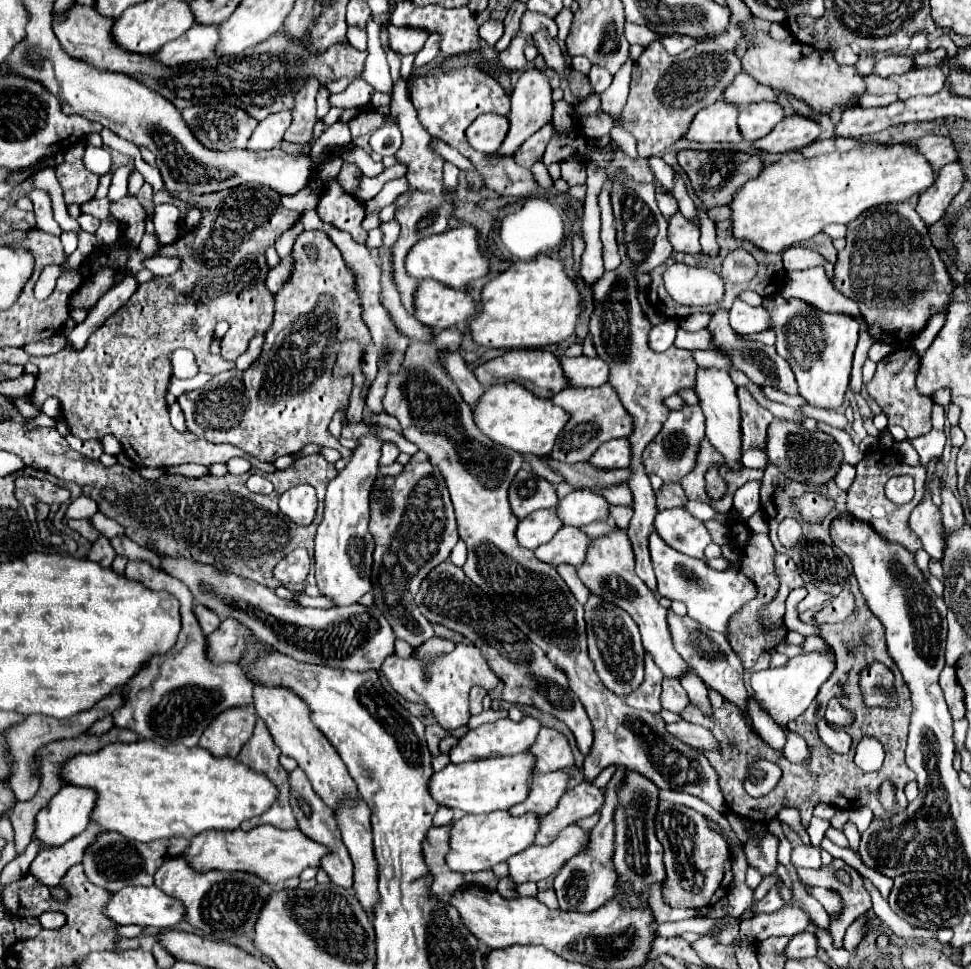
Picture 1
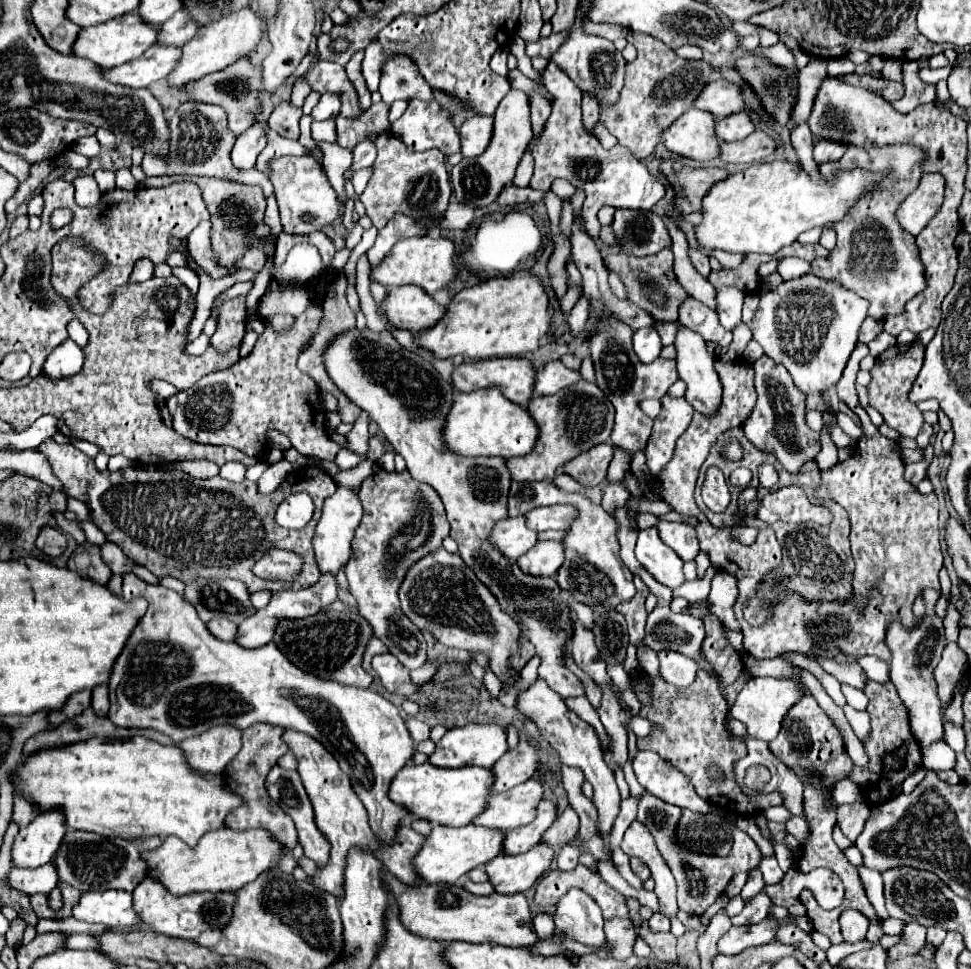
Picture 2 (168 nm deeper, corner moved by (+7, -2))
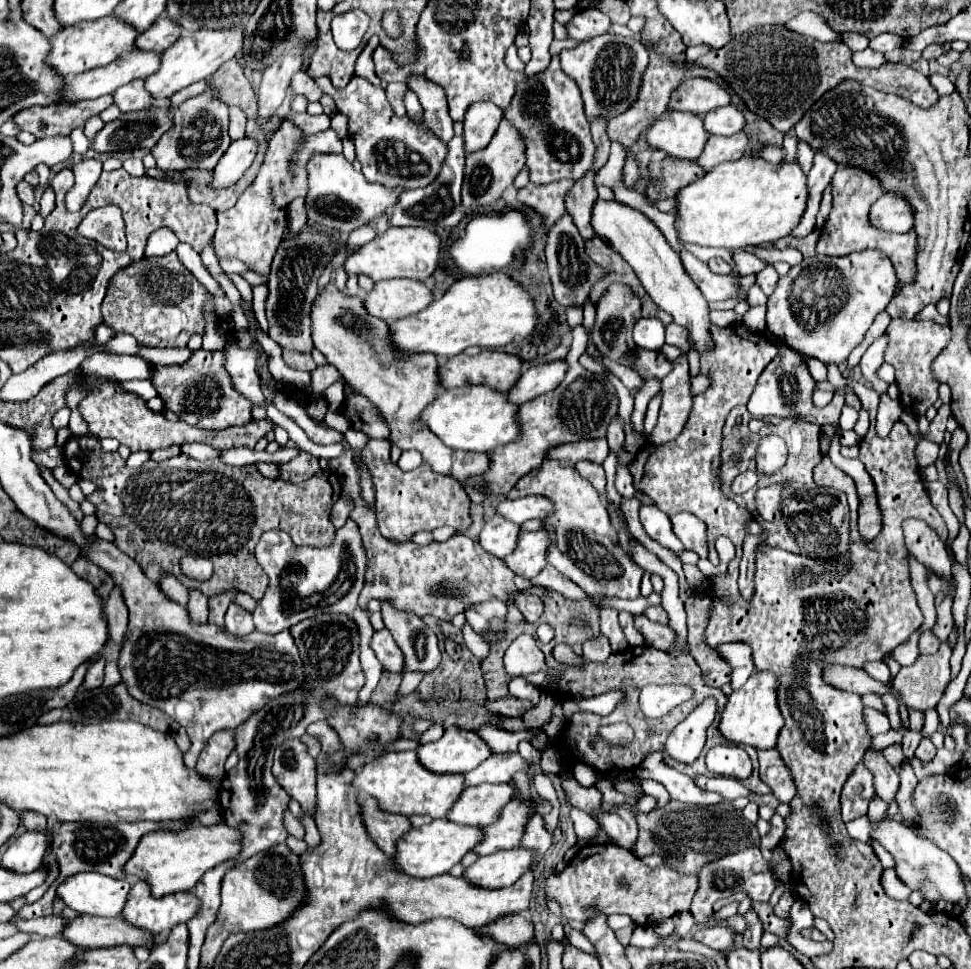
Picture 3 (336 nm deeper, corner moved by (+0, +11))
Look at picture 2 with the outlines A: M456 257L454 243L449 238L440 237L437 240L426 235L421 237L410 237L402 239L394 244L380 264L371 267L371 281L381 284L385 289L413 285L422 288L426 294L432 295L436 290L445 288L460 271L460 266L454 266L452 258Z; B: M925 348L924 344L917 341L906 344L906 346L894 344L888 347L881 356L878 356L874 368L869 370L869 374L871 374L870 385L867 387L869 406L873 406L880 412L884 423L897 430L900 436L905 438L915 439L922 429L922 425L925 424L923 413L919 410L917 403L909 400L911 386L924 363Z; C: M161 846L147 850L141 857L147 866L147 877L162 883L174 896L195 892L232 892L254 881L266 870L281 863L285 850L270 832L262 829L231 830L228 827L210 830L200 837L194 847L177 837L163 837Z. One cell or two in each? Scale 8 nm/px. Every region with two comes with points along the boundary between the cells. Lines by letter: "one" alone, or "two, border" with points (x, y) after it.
A: one
B: one
C: one

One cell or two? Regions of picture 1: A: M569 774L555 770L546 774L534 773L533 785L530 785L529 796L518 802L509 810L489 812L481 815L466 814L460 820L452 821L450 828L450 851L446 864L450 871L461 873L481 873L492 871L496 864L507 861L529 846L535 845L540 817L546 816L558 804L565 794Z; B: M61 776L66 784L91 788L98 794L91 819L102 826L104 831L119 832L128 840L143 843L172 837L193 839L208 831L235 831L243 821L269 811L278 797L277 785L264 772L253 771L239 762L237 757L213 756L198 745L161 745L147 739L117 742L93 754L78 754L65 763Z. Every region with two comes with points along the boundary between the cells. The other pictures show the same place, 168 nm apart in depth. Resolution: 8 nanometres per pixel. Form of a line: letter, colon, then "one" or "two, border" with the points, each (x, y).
A: two, border (507, 810), (513, 815), (532, 811), (540, 816)
B: one

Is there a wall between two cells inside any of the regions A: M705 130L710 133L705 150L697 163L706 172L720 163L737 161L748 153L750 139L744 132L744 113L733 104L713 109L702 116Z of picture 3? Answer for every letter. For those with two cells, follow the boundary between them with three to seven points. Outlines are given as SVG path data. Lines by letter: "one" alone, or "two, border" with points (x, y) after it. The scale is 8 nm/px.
A: two, border (743, 130), (741, 129), (726, 136), (716, 134), (710, 136)

